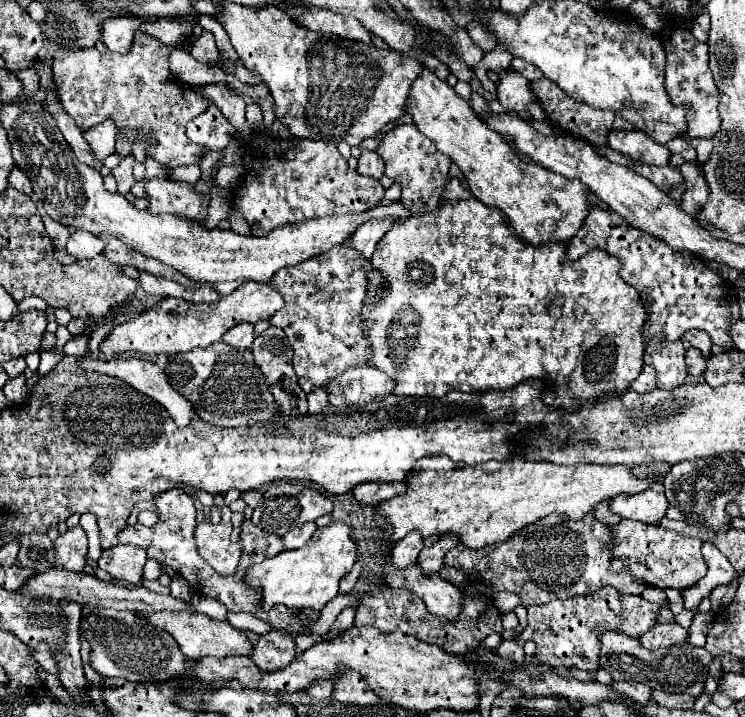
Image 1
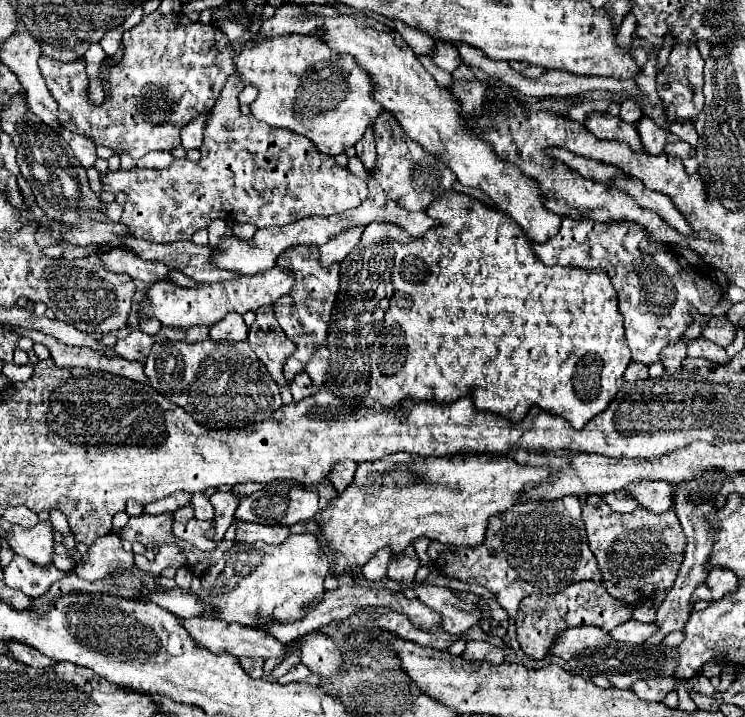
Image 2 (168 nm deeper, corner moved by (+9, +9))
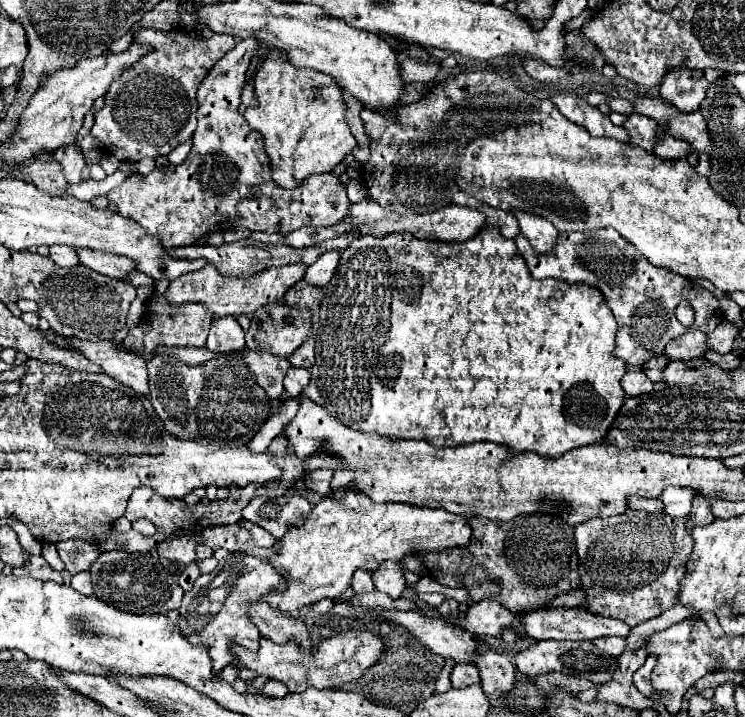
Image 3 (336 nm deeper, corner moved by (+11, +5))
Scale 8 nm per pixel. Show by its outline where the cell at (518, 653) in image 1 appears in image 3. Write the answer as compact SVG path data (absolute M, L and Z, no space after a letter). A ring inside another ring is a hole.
M458 662L452 670L450 680L452 680L452 688L466 688L480 684L480 674L476 666L468 666L468 662Z

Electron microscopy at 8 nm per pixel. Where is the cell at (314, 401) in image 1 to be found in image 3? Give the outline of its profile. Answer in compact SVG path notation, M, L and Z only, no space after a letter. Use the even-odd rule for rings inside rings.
M290 368L286 378L284 378L284 388L286 388L286 394L292 396L292 398L298 398L302 394L302 390L308 386L308 380L310 380L310 372L304 370L304 368Z

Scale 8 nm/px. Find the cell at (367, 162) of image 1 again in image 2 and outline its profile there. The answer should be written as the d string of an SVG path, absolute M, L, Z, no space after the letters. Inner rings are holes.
M368 126L362 142L358 142L356 148L356 156L362 160L362 164L366 166L366 170L370 170L376 162L376 148L374 148L374 134L372 134L372 126Z

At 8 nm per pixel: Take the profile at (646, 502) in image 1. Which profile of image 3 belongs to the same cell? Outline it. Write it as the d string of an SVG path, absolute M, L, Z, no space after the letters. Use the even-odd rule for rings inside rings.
M668 486L668 490L664 490L664 494L662 494L664 512L670 516L688 516L694 496L696 496L696 492L690 488Z

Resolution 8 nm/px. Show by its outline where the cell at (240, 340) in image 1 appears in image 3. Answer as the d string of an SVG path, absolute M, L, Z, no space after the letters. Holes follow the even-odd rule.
M224 316L212 320L212 328L208 334L206 348L212 352L234 352L234 350L244 350L244 330L238 324L234 316Z

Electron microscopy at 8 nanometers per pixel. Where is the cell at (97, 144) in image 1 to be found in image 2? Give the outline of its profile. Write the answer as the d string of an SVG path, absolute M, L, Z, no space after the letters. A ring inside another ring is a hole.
M60 130L66 144L72 148L74 156L78 158L82 168L92 168L96 160L96 144L90 142L90 138L82 138L80 134L74 134L70 130Z

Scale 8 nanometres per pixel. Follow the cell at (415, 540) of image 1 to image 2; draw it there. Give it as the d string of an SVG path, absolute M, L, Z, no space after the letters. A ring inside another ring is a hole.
M378 550L378 554L374 554L374 558L362 568L362 576L370 582L378 582L386 576L386 566L392 560L392 554L388 550Z

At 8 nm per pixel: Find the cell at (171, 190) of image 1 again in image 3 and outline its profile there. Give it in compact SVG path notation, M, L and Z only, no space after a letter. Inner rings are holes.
M246 38L240 44L236 44L234 50L230 50L216 66L210 70L210 74L204 78L204 82L198 88L198 128L192 136L192 150L188 158L178 164L175 170L156 168L150 174L134 173L128 176L120 186L108 192L108 200L118 206L118 212L124 218L130 218L138 222L148 234L156 234L160 238L160 244L166 248L172 246L190 246L198 238L212 234L212 232L226 232L232 228L248 228L248 230L260 230L260 232L278 232L278 234L290 234L302 226L332 226L348 216L350 200L346 196L344 184L338 180L336 174L312 174L304 178L296 190L280 190L276 182L272 182L272 166L268 162L268 154L264 154L264 138L260 138L258 130L252 130L248 122L238 112L240 106L240 94L246 86L246 72L250 62L258 52L262 52L264 46L256 42L256 38Z

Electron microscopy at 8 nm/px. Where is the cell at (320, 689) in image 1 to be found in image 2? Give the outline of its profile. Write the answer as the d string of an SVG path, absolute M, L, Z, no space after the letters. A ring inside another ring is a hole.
M296 664L294 668L290 668L290 672L286 672L282 678L278 678L280 684L290 684L290 682L298 682L298 680L306 680L306 676L310 674L310 670L306 670L306 666Z

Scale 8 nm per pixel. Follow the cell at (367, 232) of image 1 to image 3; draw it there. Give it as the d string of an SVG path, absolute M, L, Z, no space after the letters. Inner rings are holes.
M340 250L324 252L312 266L306 268L304 280L314 286L326 286L332 280L332 274L338 266L338 260L340 260Z

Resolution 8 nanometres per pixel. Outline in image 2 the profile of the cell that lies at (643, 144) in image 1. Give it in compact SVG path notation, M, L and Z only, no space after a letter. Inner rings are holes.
M592 112L586 118L586 128L602 140L620 140L626 142L632 150L642 150L640 136L634 124L622 122L618 116L610 116L608 112Z

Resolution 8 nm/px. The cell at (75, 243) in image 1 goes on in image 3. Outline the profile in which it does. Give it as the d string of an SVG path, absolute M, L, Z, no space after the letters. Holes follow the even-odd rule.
M52 246L50 248L50 258L58 266L62 266L62 268L70 268L70 266L76 266L78 264L78 260L76 260L74 254L76 254L76 248L70 248L70 246Z

